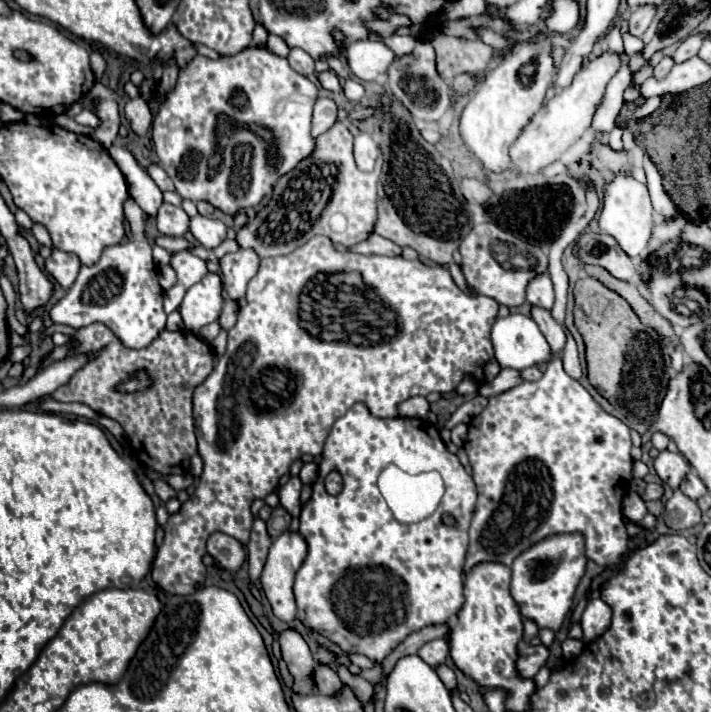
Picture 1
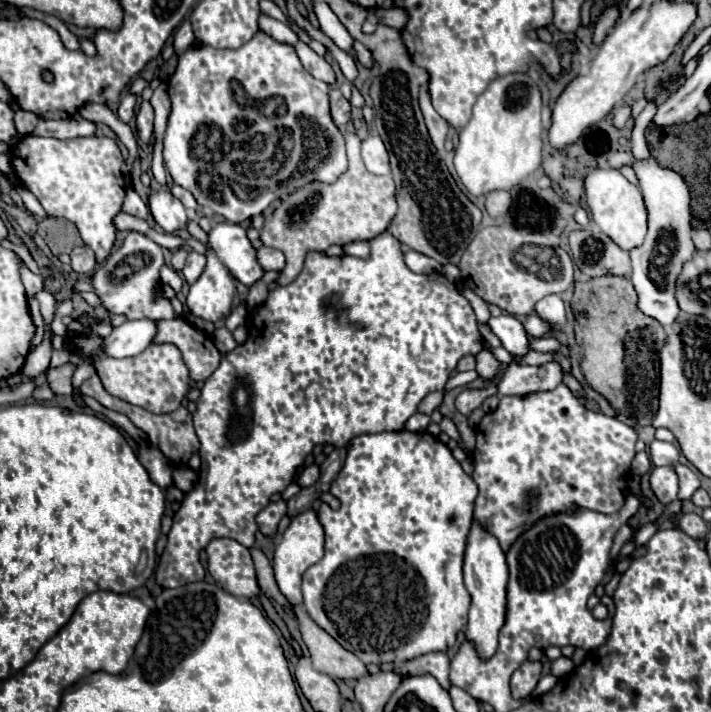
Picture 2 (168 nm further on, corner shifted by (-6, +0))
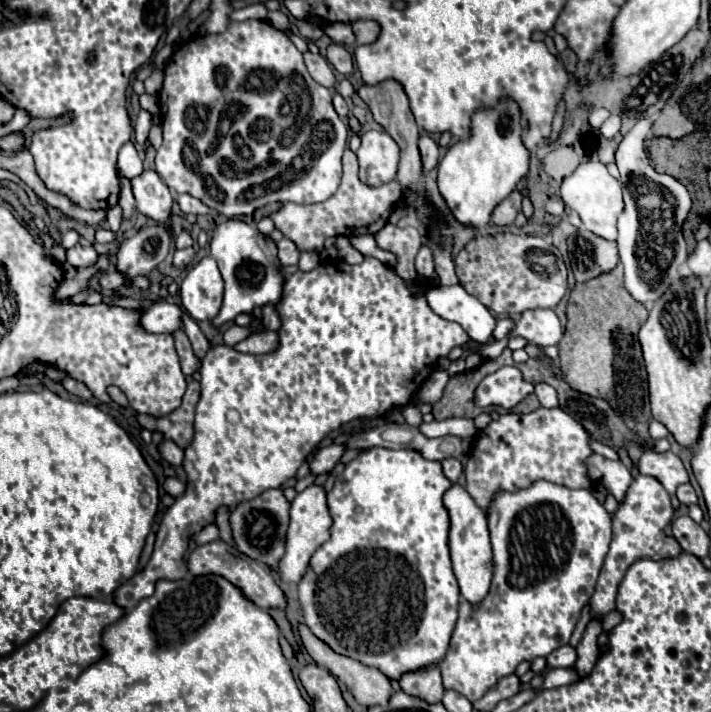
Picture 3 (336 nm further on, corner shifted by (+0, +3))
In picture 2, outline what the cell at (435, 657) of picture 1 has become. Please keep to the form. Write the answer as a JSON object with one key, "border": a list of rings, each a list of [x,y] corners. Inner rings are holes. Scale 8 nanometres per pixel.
{"border":[[[428,652],[428,654],[422,654],[418,658],[414,658],[412,662],[404,662],[404,664],[388,664],[386,668],[394,668],[394,670],[400,670],[400,674],[408,674],[408,676],[414,676],[414,674],[432,674],[444,688],[450,686],[450,680],[448,680],[448,670],[450,670],[450,658],[444,654],[444,652]]]}

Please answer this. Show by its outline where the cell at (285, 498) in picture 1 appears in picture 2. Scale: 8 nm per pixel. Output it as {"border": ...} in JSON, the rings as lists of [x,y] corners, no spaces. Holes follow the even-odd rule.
{"border":[[[308,466],[308,468],[302,470],[302,474],[298,476],[296,482],[300,484],[300,488],[308,488],[308,486],[312,486],[316,480],[318,480],[318,466]]]}

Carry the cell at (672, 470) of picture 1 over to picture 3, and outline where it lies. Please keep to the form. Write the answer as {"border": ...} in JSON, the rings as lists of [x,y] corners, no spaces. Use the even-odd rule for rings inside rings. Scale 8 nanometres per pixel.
{"border":[[[636,475],[626,491],[624,501],[612,513],[614,535],[612,535],[610,551],[600,569],[596,591],[590,597],[590,619],[602,621],[602,617],[606,613],[616,609],[616,593],[618,593],[620,581],[624,579],[624,575],[632,563],[636,563],[638,559],[664,561],[664,559],[678,557],[682,553],[682,547],[678,545],[678,541],[674,537],[666,535],[666,531],[664,531],[666,525],[672,521],[672,515],[674,515],[674,511],[670,505],[670,495],[658,483],[658,479],[654,479],[650,475]]]}

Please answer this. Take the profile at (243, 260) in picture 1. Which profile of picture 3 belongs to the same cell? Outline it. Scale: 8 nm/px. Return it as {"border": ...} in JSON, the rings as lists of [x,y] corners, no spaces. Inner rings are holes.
{"border":[[[282,239],[282,241],[278,241],[278,257],[280,257],[284,267],[298,265],[300,251],[298,251],[298,247],[290,239]]]}

